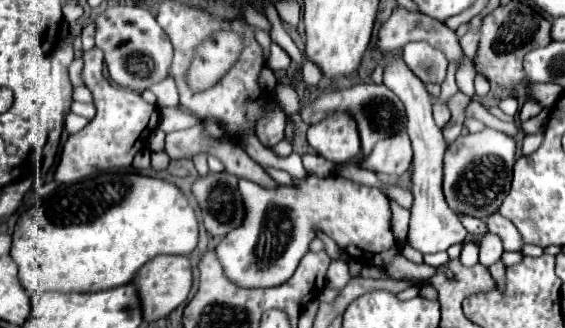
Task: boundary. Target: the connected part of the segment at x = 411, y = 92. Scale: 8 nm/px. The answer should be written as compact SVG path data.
M402 58L390 60L384 72L384 84L402 100L406 108L406 130L412 140L414 148L414 174L412 174L412 218L410 218L410 230L408 240L410 244L420 250L422 254L434 254L440 250L450 248L452 244L462 244L466 240L466 228L462 226L458 214L454 214L444 200L442 194L442 158L446 142L442 138L442 130L432 120L432 104L430 96L424 88L424 84L410 72L410 68L404 64Z

